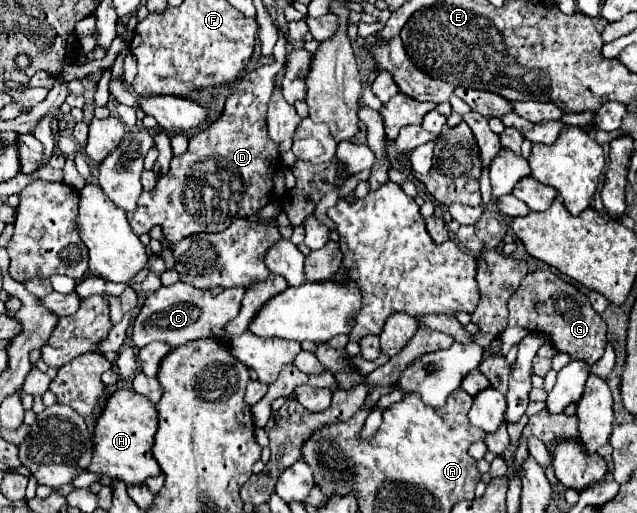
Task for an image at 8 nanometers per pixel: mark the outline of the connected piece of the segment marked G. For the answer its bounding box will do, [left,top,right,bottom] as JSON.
[508,271,606,365]

